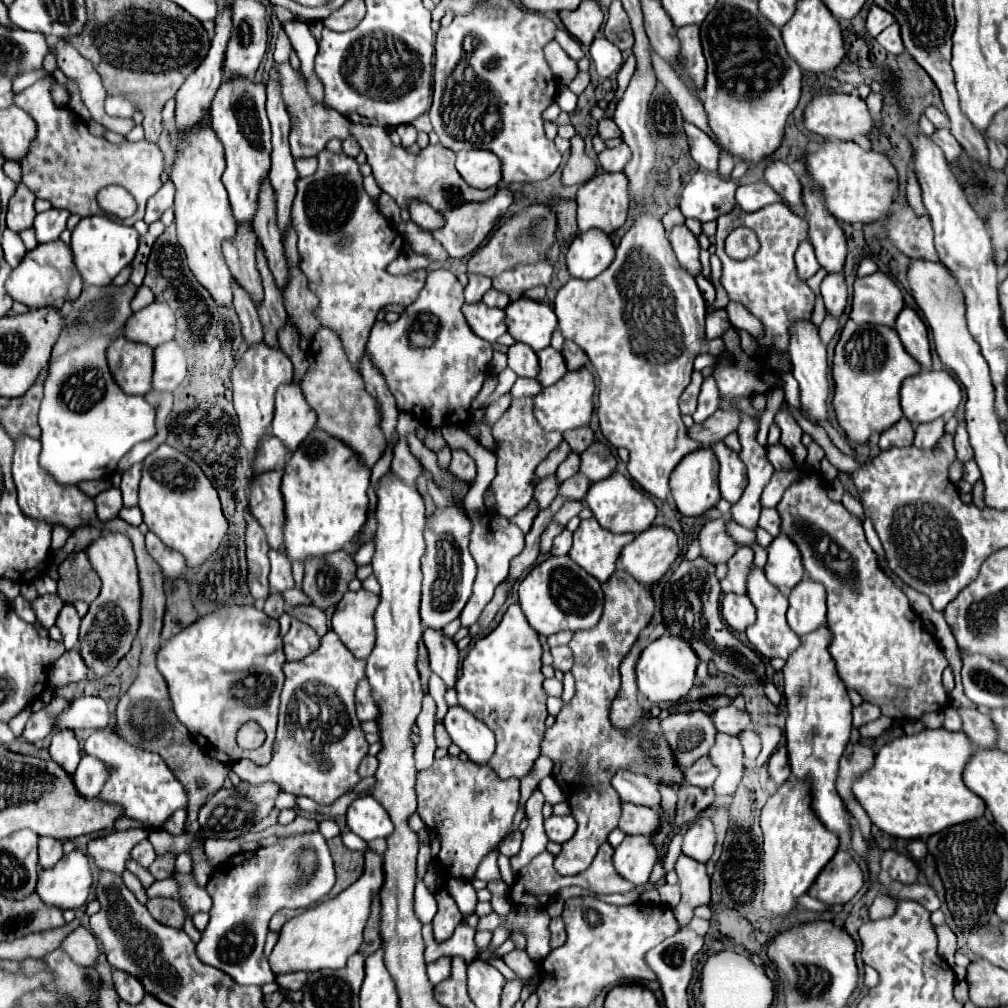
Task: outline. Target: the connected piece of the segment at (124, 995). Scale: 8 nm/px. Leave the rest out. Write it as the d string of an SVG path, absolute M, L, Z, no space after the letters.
M113 969L113 983L115 983L115 991L119 993L119 997L129 1005L137 1005L145 997L141 983L135 977L131 977L119 969Z

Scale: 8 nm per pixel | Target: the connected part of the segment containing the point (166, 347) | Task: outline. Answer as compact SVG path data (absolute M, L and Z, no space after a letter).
M175 341L163 343L155 349L155 367L153 367L153 389L175 391L187 375L185 351Z

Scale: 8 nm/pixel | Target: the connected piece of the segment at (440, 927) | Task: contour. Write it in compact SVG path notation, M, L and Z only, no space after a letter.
M445 886L439 888L434 895L438 910L431 925L433 925L435 941L441 943L453 935L453 929L462 920L462 914L454 899L445 891Z

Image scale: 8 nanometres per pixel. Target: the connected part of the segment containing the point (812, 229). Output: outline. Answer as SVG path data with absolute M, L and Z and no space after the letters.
M803 171L803 203L805 203L805 219L809 223L809 241L815 249L819 265L827 273L843 273L845 259L849 253L847 247L847 237L843 229L839 227L837 219L825 211L823 201L819 195L809 189L809 183L805 181L805 171Z

